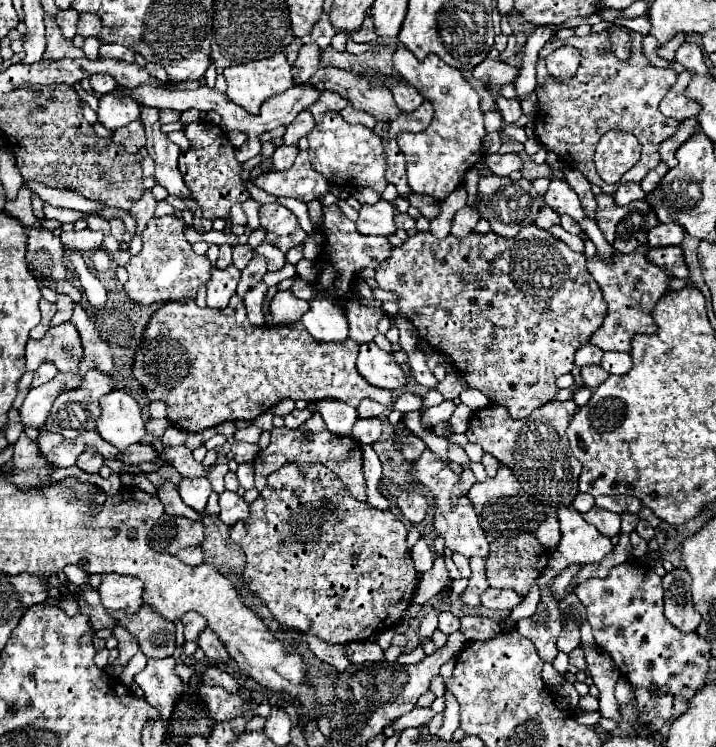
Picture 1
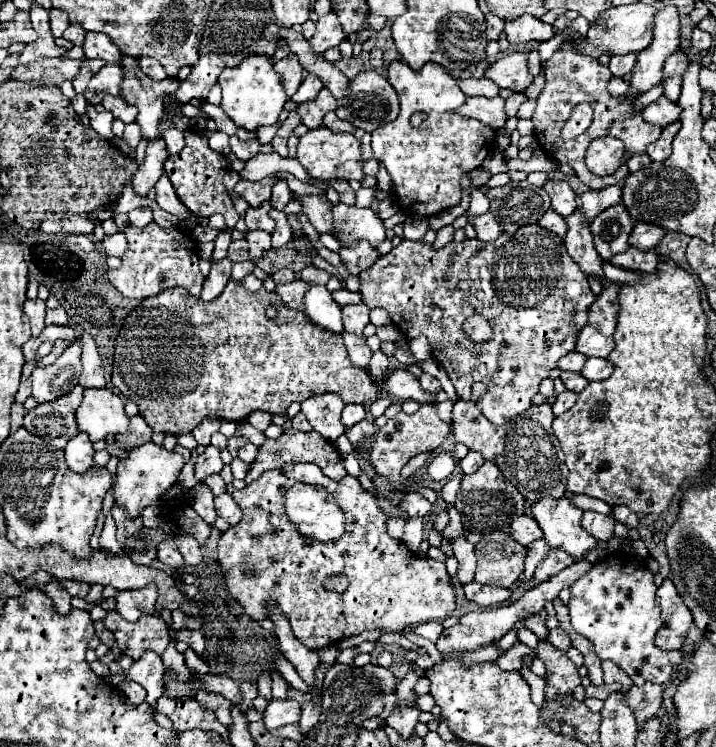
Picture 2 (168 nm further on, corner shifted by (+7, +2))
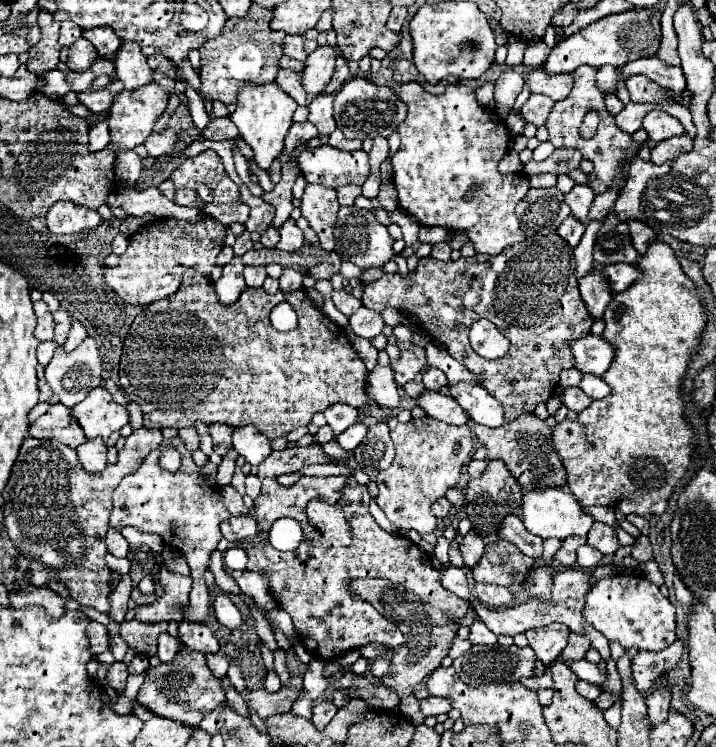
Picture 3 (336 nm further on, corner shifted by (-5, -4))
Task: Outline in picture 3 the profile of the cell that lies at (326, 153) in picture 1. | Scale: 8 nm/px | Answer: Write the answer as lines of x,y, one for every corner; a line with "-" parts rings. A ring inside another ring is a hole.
328,144
300,152
300,172
310,184
322,186
362,186
368,178
368,154
364,150
342,152

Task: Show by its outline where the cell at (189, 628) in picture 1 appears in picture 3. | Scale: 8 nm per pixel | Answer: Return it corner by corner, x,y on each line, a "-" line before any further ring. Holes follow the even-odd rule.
176,436
176,438
172,438
172,440
164,440
160,448
152,450
152,452
148,454
148,458
142,462
142,466
140,466
134,474
126,476
126,478
120,482
120,486
114,490
114,496
112,496
114,508
112,508
112,514
110,514
110,526
112,526
114,530
122,530
124,526
134,526
134,528
138,528
138,530
142,530
142,532
154,532
154,534
158,534
158,536
162,538
164,544
168,544
168,546
180,550
180,552
186,556
186,562
188,562
188,566
190,566
190,570
192,570
190,576
192,576
194,584
192,584
192,592
190,592
190,604
186,606
186,614
184,614
184,616
186,616
186,620
190,620
190,622
202,622
202,620
208,616
208,612
210,612
211,601
208,588
206,588
206,584
204,584
204,572
206,572
208,566
210,566
210,554
216,550
216,544
218,544
220,538
222,538
222,534
220,534
220,522
222,522
222,520
228,520
232,514
230,514
228,508
224,506
220,492
218,492
216,488
212,490
210,486
202,484
202,480
198,478
200,468
194,464
192,454
186,450
182,438
-
166,446
174,446
174,448
182,454
182,466
180,466
178,472
174,472
174,474
162,470
160,464
158,464
158,458
160,458
160,452
162,452
160,448
166,448

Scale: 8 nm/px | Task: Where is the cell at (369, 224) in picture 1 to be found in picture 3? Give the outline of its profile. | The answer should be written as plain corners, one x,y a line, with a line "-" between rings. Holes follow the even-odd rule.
356,206
340,208
336,230
334,230
334,242
336,242
334,252
340,254
342,260
348,260
348,262
356,264
362,270
366,270
366,268
382,268
394,256
394,250
392,250
394,240
390,238
386,226
382,226
374,218
374,214
370,210
360,210

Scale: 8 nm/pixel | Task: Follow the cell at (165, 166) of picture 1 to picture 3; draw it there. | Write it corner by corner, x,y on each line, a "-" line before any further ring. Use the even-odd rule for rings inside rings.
136,42
120,44
120,52
116,52
114,66
126,90
134,90
152,82
152,70
146,64
146,56
140,52
140,46
136,46

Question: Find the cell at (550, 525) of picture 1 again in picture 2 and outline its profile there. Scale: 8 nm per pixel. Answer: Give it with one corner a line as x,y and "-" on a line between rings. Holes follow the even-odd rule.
516,516
516,518
512,520
508,532
510,532
510,536
512,536
514,540
518,540
518,542
524,544
524,546
532,544
534,540
544,538
544,534
540,532
540,526
536,524
536,520
534,520
532,516

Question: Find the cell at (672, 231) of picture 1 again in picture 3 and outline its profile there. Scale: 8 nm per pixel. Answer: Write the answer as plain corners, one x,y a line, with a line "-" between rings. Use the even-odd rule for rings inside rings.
628,222
628,228
630,228
630,238
632,238
632,244
634,248
638,250
638,254
644,254
648,250
648,242
654,240
654,230
650,226
646,226
644,222

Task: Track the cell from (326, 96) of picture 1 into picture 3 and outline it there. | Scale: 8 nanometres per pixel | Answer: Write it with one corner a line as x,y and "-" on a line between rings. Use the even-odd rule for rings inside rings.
320,94
308,106
310,110
308,122
312,122
320,134
332,134
336,130
336,122
332,116
332,102
334,102
332,94

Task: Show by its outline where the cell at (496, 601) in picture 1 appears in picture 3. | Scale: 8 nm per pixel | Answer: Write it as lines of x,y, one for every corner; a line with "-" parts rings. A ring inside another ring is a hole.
476,584
476,598
488,606
488,608
502,608
512,604
512,592
504,586
494,586
494,584

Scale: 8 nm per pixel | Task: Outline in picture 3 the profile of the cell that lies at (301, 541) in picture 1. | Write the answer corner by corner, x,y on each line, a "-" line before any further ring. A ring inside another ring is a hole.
304,476
290,488
280,486
276,480
262,480
262,492
254,500
260,532
268,532
278,518
290,516
300,522
304,538
294,552
280,552
268,544
262,544
260,548
248,548
246,570
268,574
270,592
278,606
292,616
300,642
308,648
308,652
324,660
340,658
344,652
354,648
360,650
368,644
380,644
388,650
394,650
406,640
404,634
370,602
352,594
346,584
352,578
390,578
390,582
412,590
416,596
438,606
454,618
464,618
466,610
470,608
468,602
460,600
440,584
440,572
432,566
424,550
400,534
388,534
374,522
368,512
368,504
368,488
358,484
352,476
-
314,498
336,502
336,506
344,510
348,530
352,530
352,542
348,542
348,546
324,546
324,542
308,542
308,518
304,516
304,510

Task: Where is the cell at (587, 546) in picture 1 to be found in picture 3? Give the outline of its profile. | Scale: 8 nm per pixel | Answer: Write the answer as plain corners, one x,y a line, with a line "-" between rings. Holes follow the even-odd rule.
534,488
522,492
522,522
528,532
540,538
586,536
594,518
582,512
582,506
564,488

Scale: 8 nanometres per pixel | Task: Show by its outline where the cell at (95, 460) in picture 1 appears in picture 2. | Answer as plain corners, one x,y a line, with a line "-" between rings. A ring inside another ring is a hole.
80,432
72,440
68,440
68,444
64,448
64,454
66,454
68,468
74,470
74,472
78,472
78,474
86,472
94,464
92,462
94,448
92,448
92,442
88,440
88,436
84,436
84,432

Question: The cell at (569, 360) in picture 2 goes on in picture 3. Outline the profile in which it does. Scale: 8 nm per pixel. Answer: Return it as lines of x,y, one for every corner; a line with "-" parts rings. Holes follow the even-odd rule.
568,368
568,370
562,370
560,372
560,388
570,388
570,386
578,386
580,384
580,378
582,374
574,368

